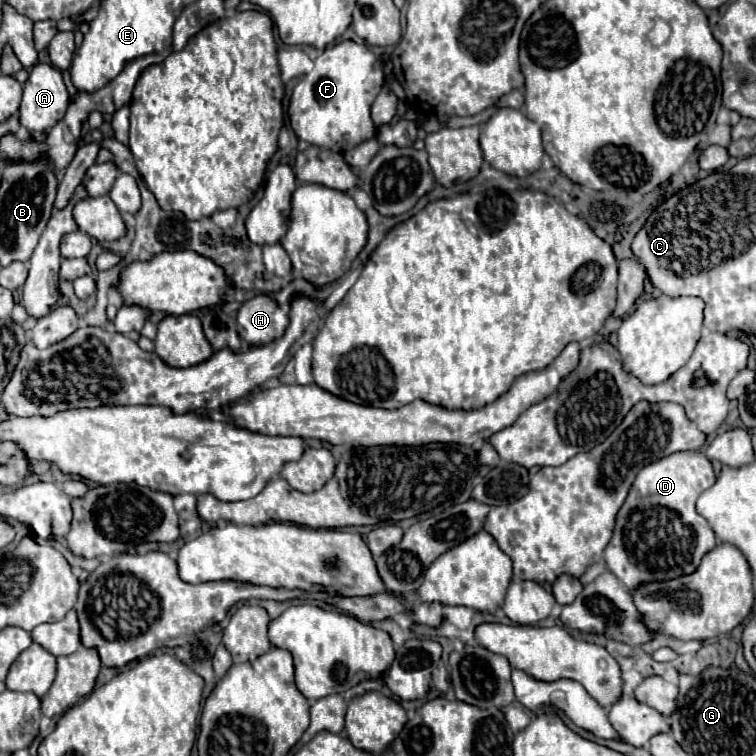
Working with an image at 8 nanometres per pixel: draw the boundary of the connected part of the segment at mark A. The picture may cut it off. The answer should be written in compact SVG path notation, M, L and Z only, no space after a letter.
M37 63L33 67L33 71L29 73L27 83L23 85L23 101L21 101L21 109L19 109L19 121L21 125L31 133L31 135L39 135L39 133L47 133L59 119L63 119L65 111L69 105L69 91L63 83L63 75L57 67L47 65L47 63Z

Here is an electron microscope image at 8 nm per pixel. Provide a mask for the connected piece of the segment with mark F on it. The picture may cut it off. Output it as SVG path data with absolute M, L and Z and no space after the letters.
M341 41L327 47L323 55L315 59L313 71L303 75L303 79L293 89L289 103L293 131L301 141L337 153L345 153L359 143L373 139L377 127L369 109L379 95L383 81L383 63L365 45L355 41Z

